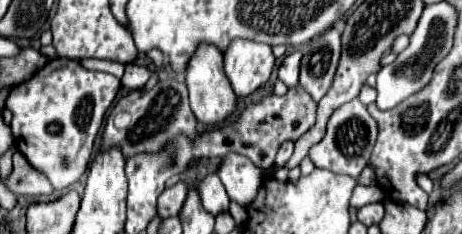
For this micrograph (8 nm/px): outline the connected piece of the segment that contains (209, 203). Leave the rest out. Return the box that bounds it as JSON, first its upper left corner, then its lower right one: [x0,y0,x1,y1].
[198,174,230,214]

